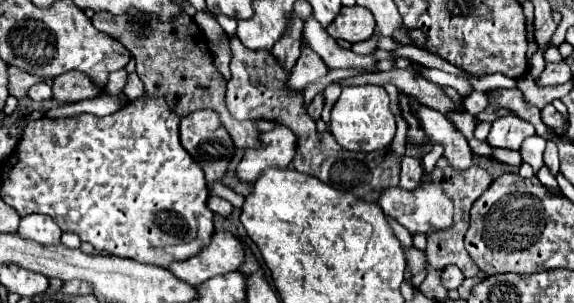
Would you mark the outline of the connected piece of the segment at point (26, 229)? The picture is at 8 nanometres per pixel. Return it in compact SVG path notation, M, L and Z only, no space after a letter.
M28 215L28 217L22 217L18 235L24 239L34 239L42 245L58 245L62 229L52 221L52 217Z

